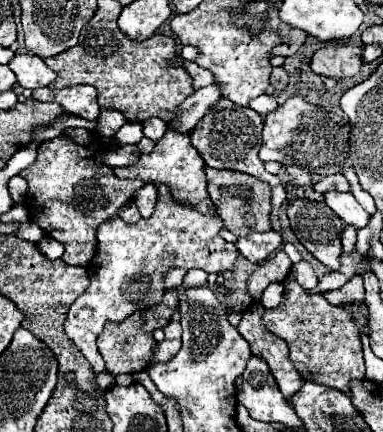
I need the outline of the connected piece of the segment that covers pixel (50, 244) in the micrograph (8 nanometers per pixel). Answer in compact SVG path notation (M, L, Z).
M44 236L38 244L40 244L38 248L42 250L42 254L46 254L50 260L60 258L60 256L64 254L64 248L60 246L60 242L58 242L58 240L54 240L54 238L50 238L50 236Z

